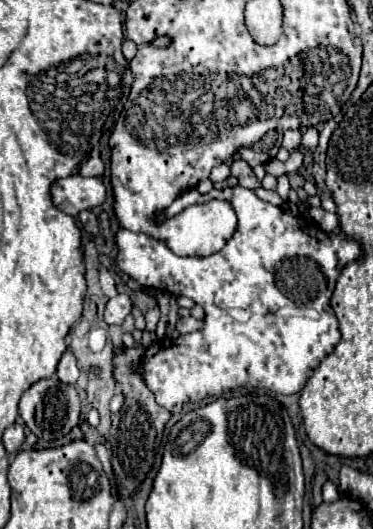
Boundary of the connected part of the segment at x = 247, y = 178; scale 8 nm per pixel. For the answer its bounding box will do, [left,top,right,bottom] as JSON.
[232,160,260,188]

